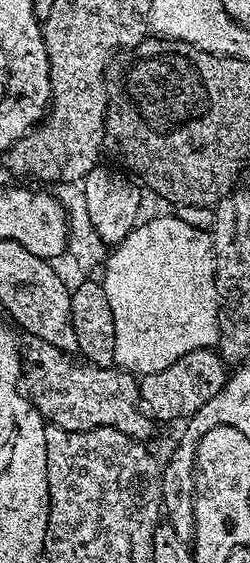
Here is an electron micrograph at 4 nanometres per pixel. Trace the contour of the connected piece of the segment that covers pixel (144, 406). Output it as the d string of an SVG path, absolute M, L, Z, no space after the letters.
M216 350L192 351L179 357L179 361L167 365L167 369L140 376L141 409L158 424L169 423L177 418L187 421L195 412L203 409L203 405L207 405L207 401L211 401L211 397L215 397L219 389L223 389L226 378L227 365L221 360Z

